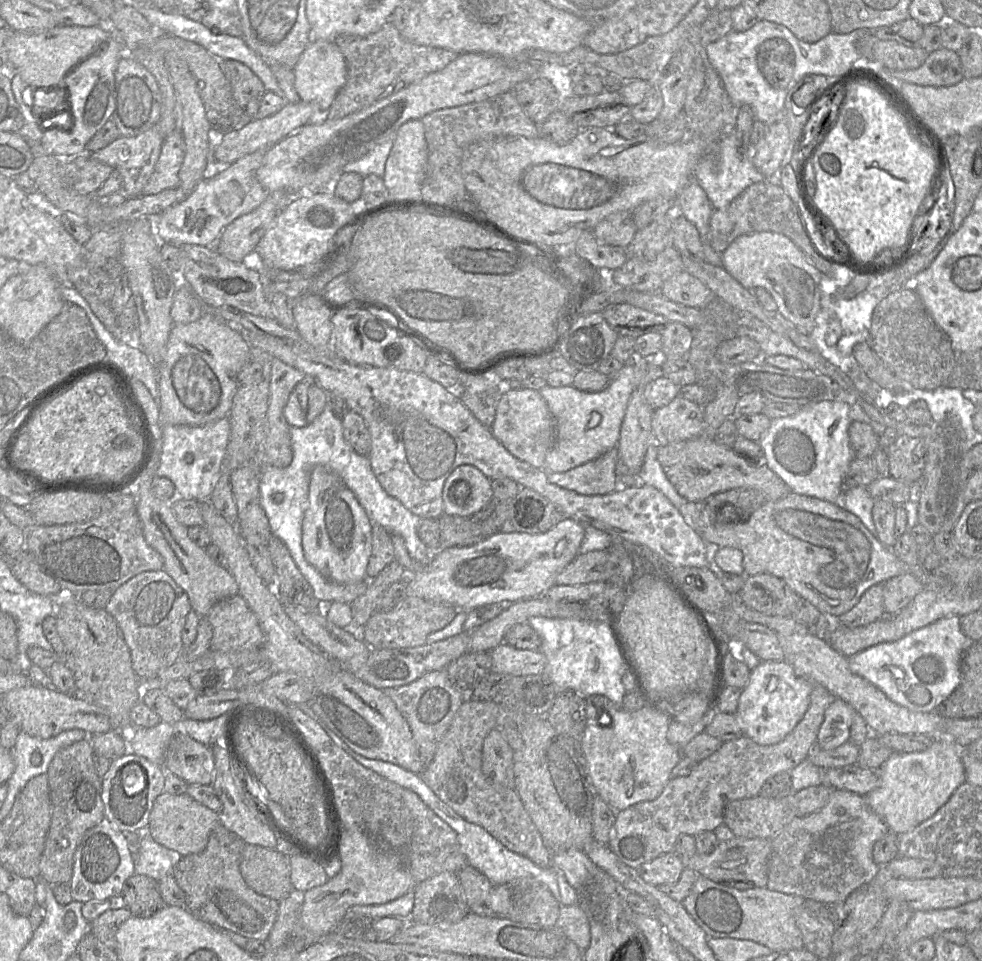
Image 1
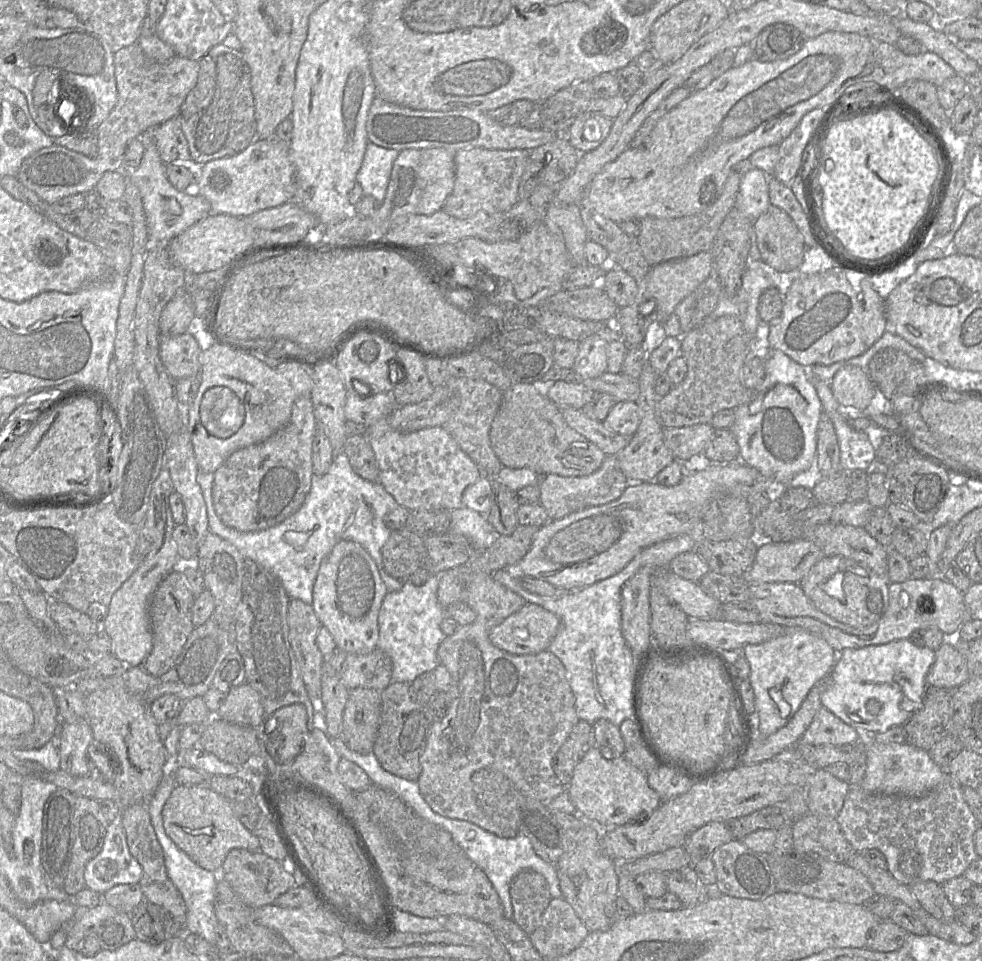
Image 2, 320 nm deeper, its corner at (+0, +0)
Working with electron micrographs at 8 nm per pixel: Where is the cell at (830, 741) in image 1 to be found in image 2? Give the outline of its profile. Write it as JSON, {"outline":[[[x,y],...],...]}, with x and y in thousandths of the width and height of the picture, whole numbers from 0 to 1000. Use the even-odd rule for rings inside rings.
{"outline":[[[924,664],[897,671],[859,675],[852,682],[851,691],[845,700],[845,713],[836,724],[837,735],[870,758],[875,765],[899,763],[919,755],[940,735],[945,716],[943,703],[952,688],[952,681],[953,677],[935,673]]]}

